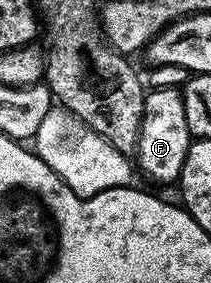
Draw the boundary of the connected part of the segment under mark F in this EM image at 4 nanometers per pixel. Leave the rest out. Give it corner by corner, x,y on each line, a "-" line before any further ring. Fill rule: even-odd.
179,86
151,88
144,97
142,125
134,152
134,163
139,173
141,171
146,178
156,183
175,184
182,173
182,165
193,138
190,125
186,125
183,90

